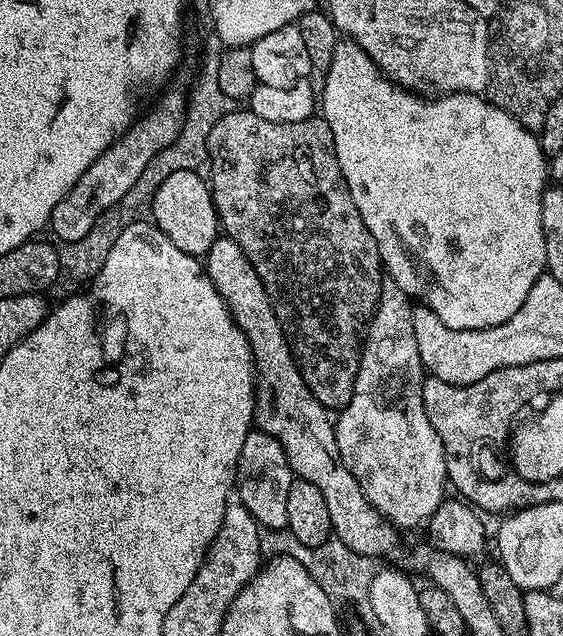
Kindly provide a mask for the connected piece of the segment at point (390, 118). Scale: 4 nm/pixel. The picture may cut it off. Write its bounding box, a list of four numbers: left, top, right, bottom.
[319,39,547,331]

